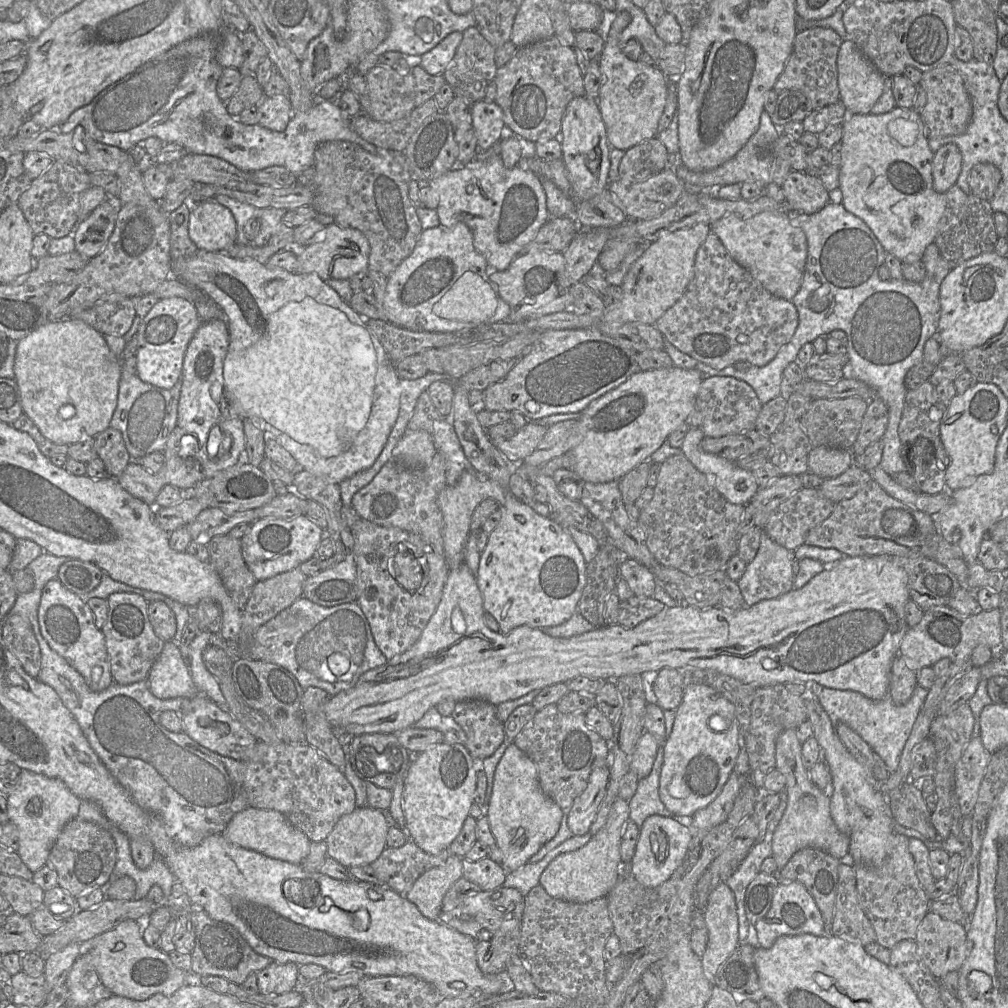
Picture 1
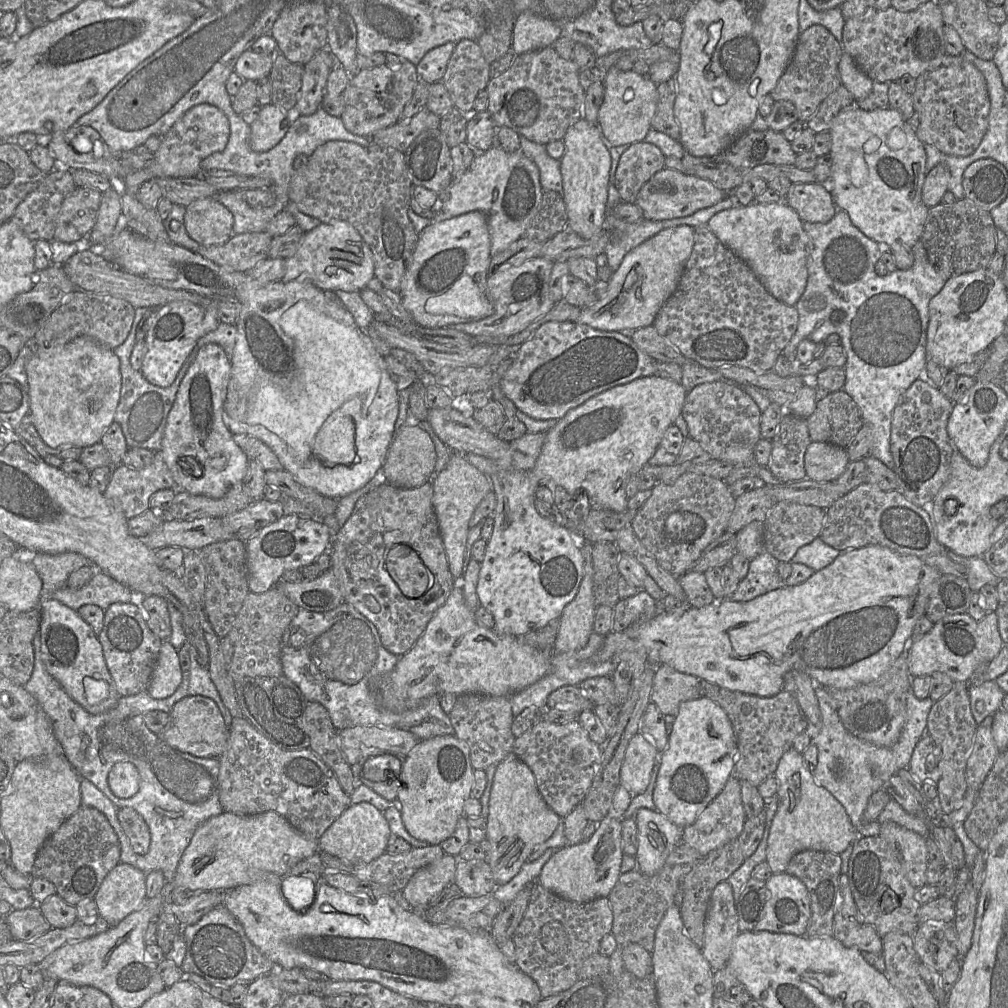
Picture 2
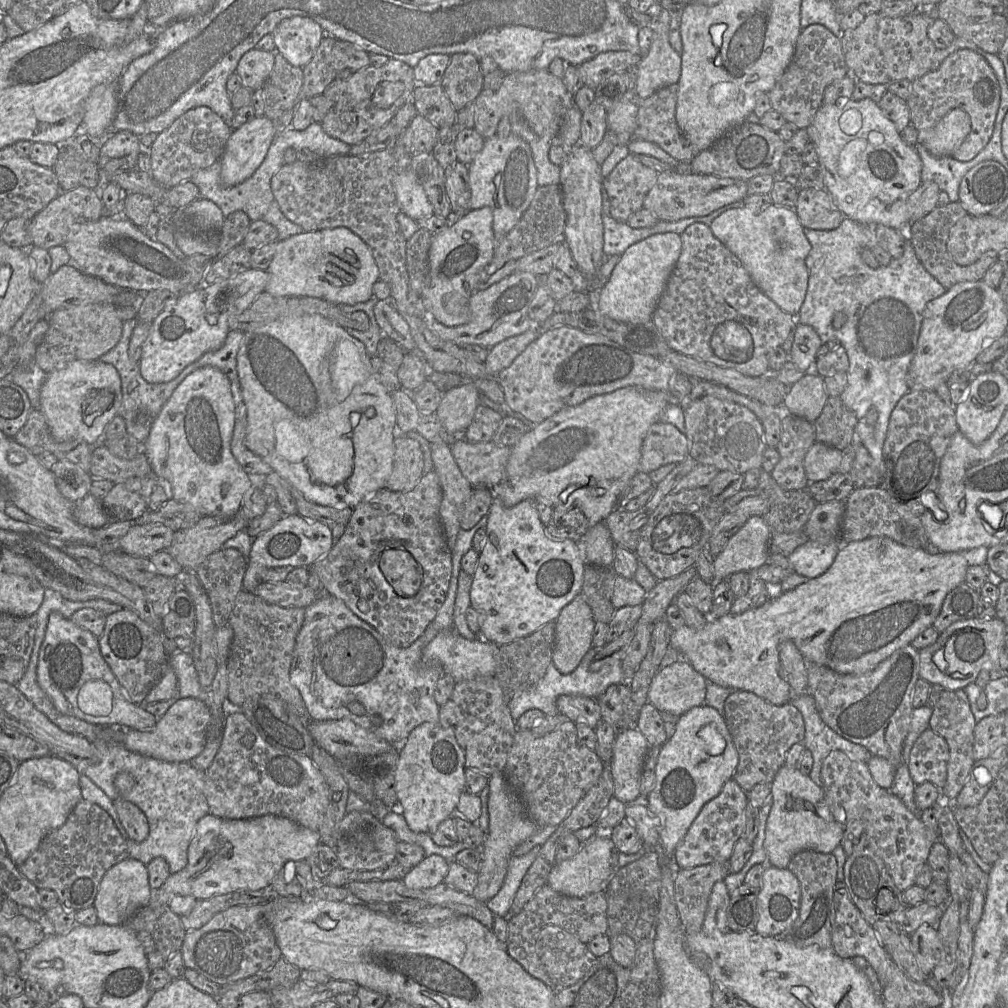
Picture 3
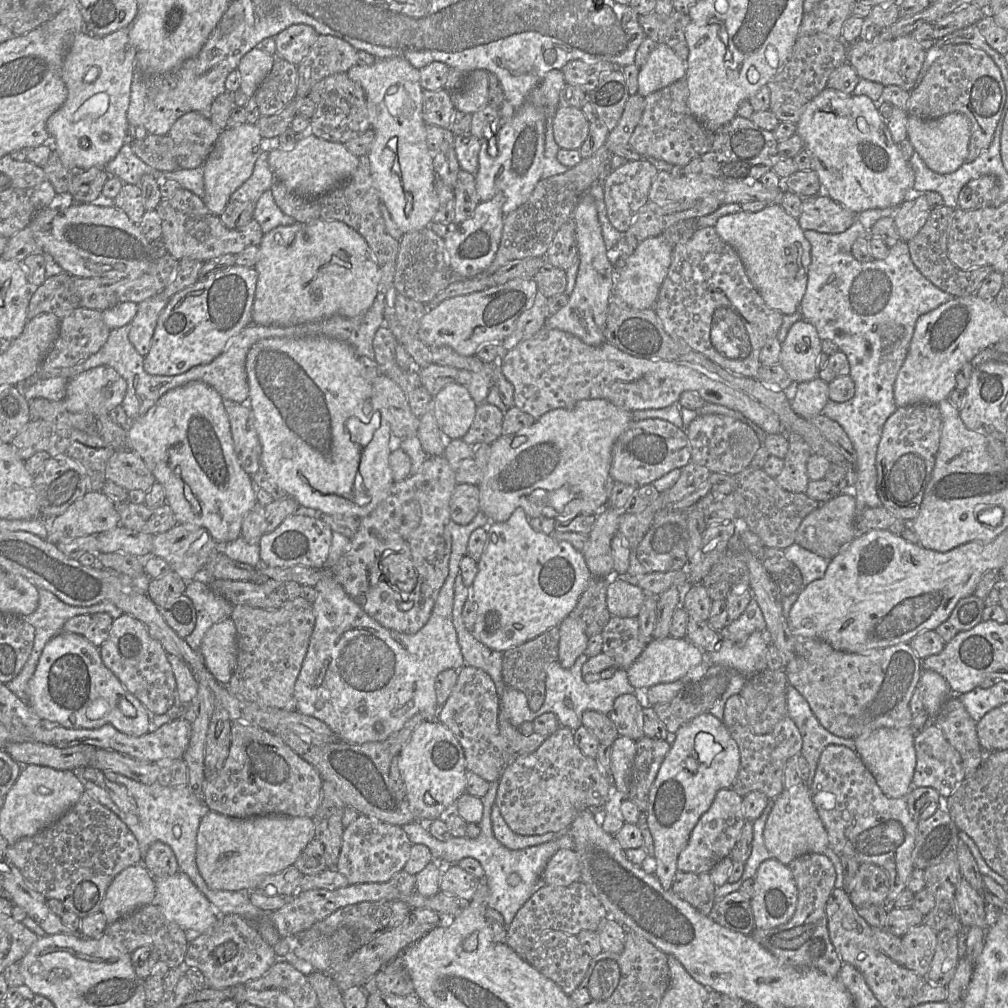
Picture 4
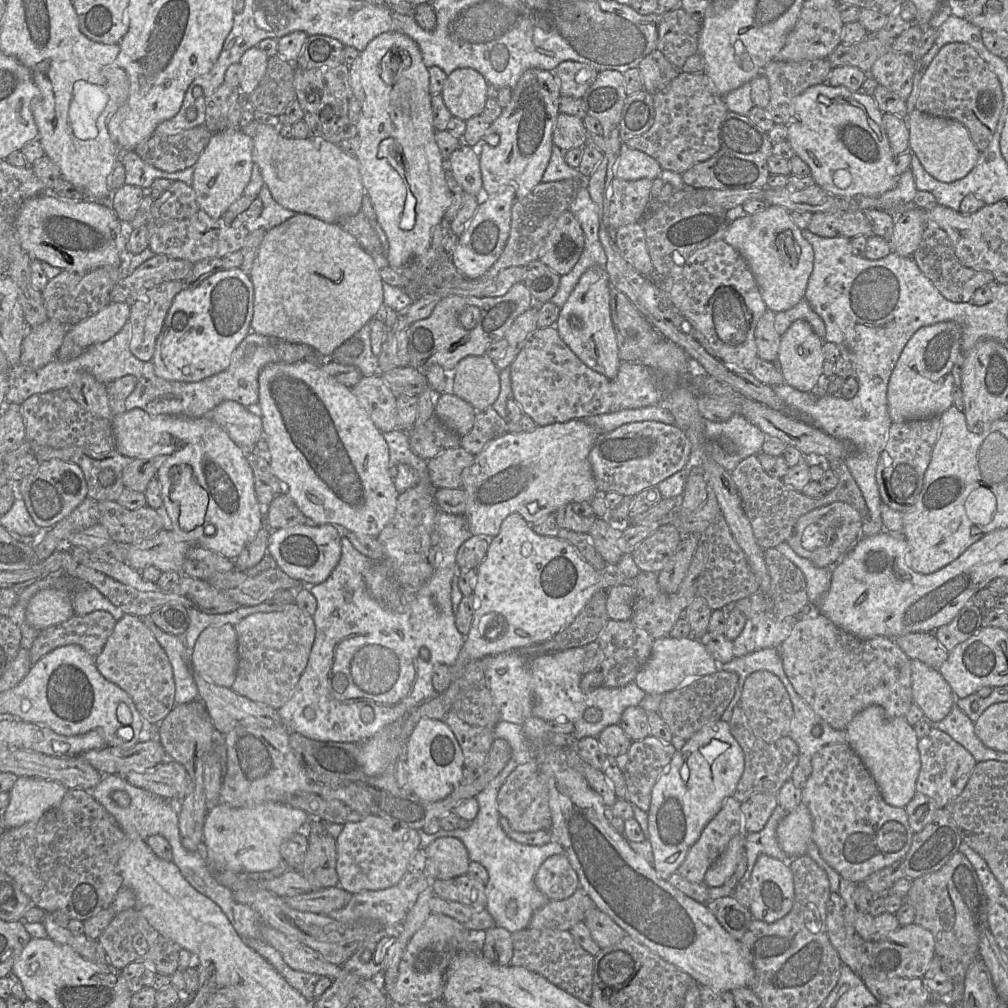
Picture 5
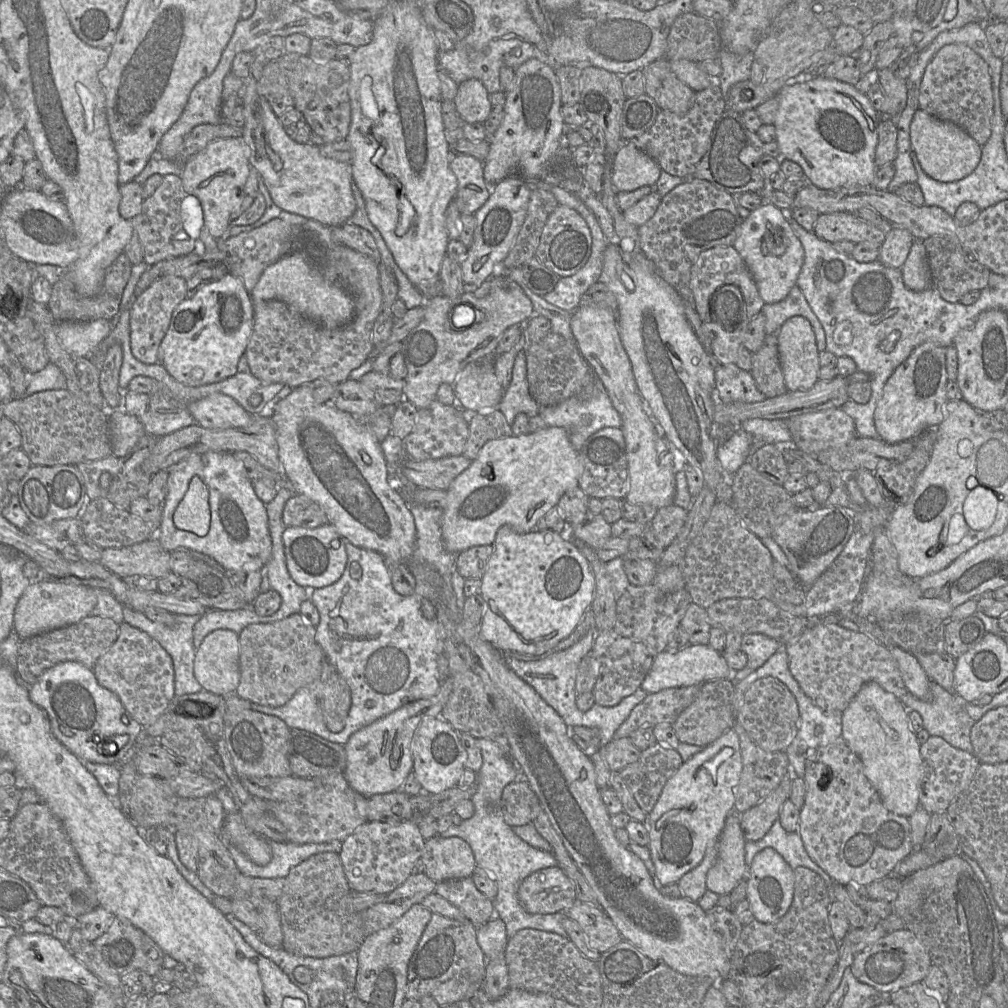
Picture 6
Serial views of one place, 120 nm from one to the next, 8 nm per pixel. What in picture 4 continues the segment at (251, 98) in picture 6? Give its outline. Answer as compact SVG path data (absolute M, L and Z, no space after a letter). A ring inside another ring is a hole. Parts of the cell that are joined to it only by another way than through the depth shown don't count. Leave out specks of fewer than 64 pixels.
M308 131L298 138L292 150L286 151L278 146L270 146L268 163L275 179L280 180L289 191L316 197L348 181L357 170L359 157L349 152L343 143L324 140Z

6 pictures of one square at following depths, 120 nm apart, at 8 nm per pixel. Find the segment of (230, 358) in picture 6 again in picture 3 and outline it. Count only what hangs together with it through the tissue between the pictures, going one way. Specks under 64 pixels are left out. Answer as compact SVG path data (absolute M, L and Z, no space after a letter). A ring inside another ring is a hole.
M249 268L237 275L182 293L153 320L143 343L140 373L148 383L166 383L205 353L220 349L227 337L230 318L244 312L265 290L268 272Z

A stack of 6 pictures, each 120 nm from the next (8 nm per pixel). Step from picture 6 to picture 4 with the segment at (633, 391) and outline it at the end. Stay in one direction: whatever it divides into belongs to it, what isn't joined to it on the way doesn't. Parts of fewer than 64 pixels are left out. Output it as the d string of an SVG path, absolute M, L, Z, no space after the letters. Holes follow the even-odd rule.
M588 191L579 198L571 219L575 224L579 269L567 304L557 313L547 317L544 327L570 333L585 344L598 346L605 342L604 329L609 299L616 281L616 269L607 258L595 200Z

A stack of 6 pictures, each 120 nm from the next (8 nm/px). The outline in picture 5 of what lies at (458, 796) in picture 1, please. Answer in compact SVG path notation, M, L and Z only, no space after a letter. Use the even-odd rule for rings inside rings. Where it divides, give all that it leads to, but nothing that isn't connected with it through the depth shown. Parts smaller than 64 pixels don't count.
M419 720L404 745L404 762L411 793L422 800L440 801L462 784L464 755L453 731L444 720Z

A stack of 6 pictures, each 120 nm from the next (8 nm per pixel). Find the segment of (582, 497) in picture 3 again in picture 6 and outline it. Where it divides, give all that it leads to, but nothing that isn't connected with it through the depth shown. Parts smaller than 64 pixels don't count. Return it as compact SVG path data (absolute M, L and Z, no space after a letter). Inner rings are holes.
M547 426L533 433L487 441L469 467L446 490L447 503L441 521L445 550L458 554L474 546L492 545L497 530L503 525L509 525L519 534L532 531L538 520L549 509L556 507L566 491L578 486L581 473L580 453L572 446L563 427Z

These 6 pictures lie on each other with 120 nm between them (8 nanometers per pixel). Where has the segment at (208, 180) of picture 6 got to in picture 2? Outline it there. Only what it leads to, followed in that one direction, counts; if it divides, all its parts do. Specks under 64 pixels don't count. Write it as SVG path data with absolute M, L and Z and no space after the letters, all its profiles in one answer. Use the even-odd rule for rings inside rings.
M272 103L261 107L257 118L250 124L250 148L255 152L272 149L286 135L289 126L288 112Z

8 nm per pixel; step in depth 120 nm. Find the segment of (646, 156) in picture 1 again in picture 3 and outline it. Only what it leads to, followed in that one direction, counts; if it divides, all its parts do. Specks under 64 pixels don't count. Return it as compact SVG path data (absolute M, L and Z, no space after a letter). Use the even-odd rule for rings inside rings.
M629 153L603 180L603 187L607 191L610 201L610 215L616 221L627 222L632 214L643 207L645 196L655 184L658 174Z

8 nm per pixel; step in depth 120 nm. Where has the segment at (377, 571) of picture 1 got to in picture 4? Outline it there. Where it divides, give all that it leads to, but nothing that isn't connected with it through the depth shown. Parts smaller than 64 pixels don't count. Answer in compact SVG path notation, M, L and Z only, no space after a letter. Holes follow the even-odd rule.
M427 456L418 473L407 479L394 483L389 495L367 516L360 519L356 534L350 539L349 549L339 558L336 564L326 569L314 569L305 566L270 567L257 566L257 572L250 580L277 590L287 582L297 582L301 586L314 587L329 573L341 584L345 592L381 626L404 634L417 633L429 620L441 587L449 572L449 559L452 547L450 522L450 499L458 483L449 462L444 456ZM392 553L403 553L413 562L417 571L417 583L407 600L403 600L397 589L394 589L381 571L380 563Z

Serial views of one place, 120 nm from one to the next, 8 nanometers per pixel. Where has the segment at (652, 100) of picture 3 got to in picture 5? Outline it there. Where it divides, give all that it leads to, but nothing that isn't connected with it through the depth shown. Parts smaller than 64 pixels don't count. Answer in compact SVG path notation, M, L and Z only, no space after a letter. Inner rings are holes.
M680 71L664 89L653 95L655 118L645 133L624 143L657 161L662 170L682 174L693 165L706 161L719 150L719 128L728 111L724 96L717 93L704 72Z

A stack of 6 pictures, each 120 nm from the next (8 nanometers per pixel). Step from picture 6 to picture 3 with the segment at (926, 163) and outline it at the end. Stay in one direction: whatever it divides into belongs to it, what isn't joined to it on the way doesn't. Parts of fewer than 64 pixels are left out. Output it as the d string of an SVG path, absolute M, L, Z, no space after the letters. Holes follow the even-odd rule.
M956 108L932 129L918 131L918 142L935 156L951 156L971 131L969 115Z

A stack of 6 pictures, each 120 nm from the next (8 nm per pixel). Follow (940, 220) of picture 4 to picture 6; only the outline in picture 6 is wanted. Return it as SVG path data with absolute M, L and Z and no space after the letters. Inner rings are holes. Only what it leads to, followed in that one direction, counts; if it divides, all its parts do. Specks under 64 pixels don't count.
M933 235L923 240L927 253L931 282L940 296L949 303L958 303L961 298L971 291L981 291L988 284L991 271L971 259L955 235Z

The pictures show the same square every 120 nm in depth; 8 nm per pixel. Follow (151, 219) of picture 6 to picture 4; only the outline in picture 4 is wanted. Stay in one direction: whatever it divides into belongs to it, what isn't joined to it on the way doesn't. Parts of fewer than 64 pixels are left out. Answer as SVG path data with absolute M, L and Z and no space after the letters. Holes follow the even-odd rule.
M183 187L171 198L162 199L156 211L162 220L161 240L165 251L177 260L189 258L207 262L224 254L237 255L247 247L259 246L264 236L254 218L243 227L228 229L219 216L207 209L202 198Z

